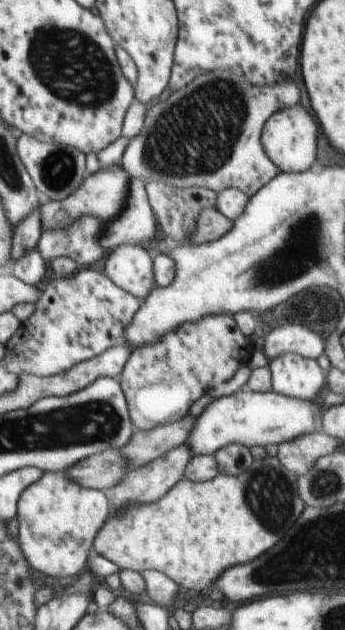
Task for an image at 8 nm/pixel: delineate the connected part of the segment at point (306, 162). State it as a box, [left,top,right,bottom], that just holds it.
[260,107,317,174]

